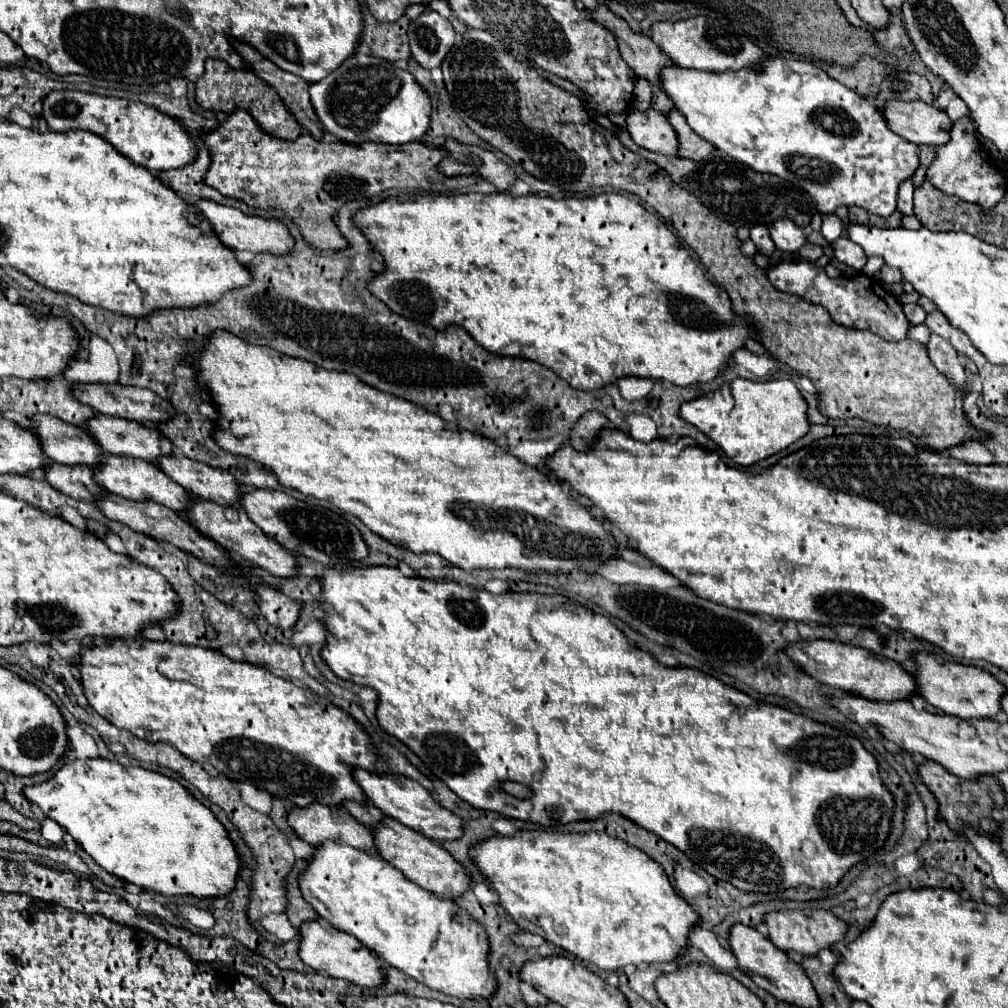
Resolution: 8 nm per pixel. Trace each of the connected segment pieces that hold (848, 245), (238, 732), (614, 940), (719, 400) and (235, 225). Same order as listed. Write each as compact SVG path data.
M841 236L831 244L835 259L856 271L862 271L867 257L861 246L849 241L847 237Z
M115 639L115 641L111 641L111 643L93 643L93 645L89 645L89 647L81 647L81 651L79 651L79 661L77 661L77 669L79 669L79 673L81 673L81 689L83 689L83 693L85 693L85 697L87 697L87 701L89 701L89 705L101 715L101 717L105 717L111 725L115 725L115 727L119 727L119 729L125 729L125 731L131 731L133 735L137 735L139 739L143 739L143 741L149 741L149 743L169 743L169 745L173 745L177 751L181 751L185 757L189 757L191 761L197 761L197 763L205 763L205 765L211 765L211 767L215 767L223 777L227 777L227 779L235 779L235 781L245 781L245 783L253 783L255 787L261 787L261 789L265 789L265 791L269 791L271 795L279 795L279 797L283 797L283 799L289 799L289 803L293 803L293 805L297 805L297 807L307 807L307 805L311 805L311 803L323 803L323 805L339 805L341 801L345 801L345 799L353 799L353 801L365 801L365 797L363 797L363 793L359 791L359 785L355 785L353 783L353 779L351 779L351 773L349 773L349 769L351 767L361 767L361 769L373 769L373 771L377 771L377 767L375 767L375 761L377 761L377 755L371 751L371 739L365 735L365 731L345 713L345 711L341 711L339 707L335 707L331 701L327 701L327 699L321 699L319 695L315 695L313 691L307 691L305 687L299 687L297 683L291 683L291 681L287 681L287 679L281 679L281 677L277 677L277 675L273 675L273 673L269 673L269 671L265 671L263 667L257 667L257 665L251 665L251 663L247 663L247 661L231 661L231 659L227 659L225 655L221 655L219 651L215 651L215 649L207 649L207 647L195 647L195 645L175 645L175 643L169 643L169 641L147 641L147 639Z
M517 831L515 835L493 835L469 849L471 861L499 895L499 905L521 929L541 935L579 961L615 971L623 965L673 961L685 947L697 913L675 895L665 871L637 847L607 833L553 833Z
M735 377L729 385L685 401L679 409L679 417L715 441L723 453L739 465L753 465L789 447L809 431L807 403L795 383L787 379L761 383Z
M199 199L197 203L193 203L193 209L199 211L199 215L205 217L211 223L211 229L219 237L219 241L225 243L231 249L251 251L251 253L269 251L273 255L287 255L293 247L293 239L289 237L285 225L279 223L279 221L263 219L263 217L257 217L257 215L243 215L241 211L237 211L233 207L223 207L215 201L209 201L209 199Z

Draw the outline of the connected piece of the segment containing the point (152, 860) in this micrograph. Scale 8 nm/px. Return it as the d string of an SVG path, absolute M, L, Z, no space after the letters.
M75 759L65 763L51 779L39 785L29 785L23 795L37 805L45 817L61 825L97 865L107 873L135 883L147 891L155 891L167 897L195 895L195 897L223 897L235 885L239 871L239 857L227 831L215 819L215 815L201 805L185 787L177 781L145 771L141 767L123 767L117 761L107 759Z

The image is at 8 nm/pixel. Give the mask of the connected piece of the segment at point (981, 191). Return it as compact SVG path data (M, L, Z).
M969 117L955 121L951 127L951 139L947 141L947 145L937 147L937 159L929 167L929 181L933 183L933 187L941 189L943 193L955 195L969 203L979 203L983 209L997 205L1007 189L1005 177L995 171L995 167L991 165L989 153L977 141L975 127Z

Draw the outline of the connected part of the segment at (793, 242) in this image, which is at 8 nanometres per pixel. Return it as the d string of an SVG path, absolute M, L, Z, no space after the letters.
M777 219L771 223L771 239L777 249L787 253L799 253L799 249L807 243L803 229L795 227L795 223L789 223L787 219Z

